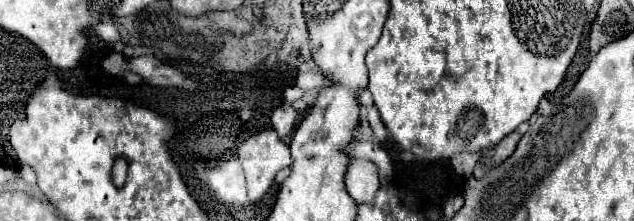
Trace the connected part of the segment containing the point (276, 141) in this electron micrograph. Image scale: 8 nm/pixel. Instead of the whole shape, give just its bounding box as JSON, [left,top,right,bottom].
[238,129,290,201]

